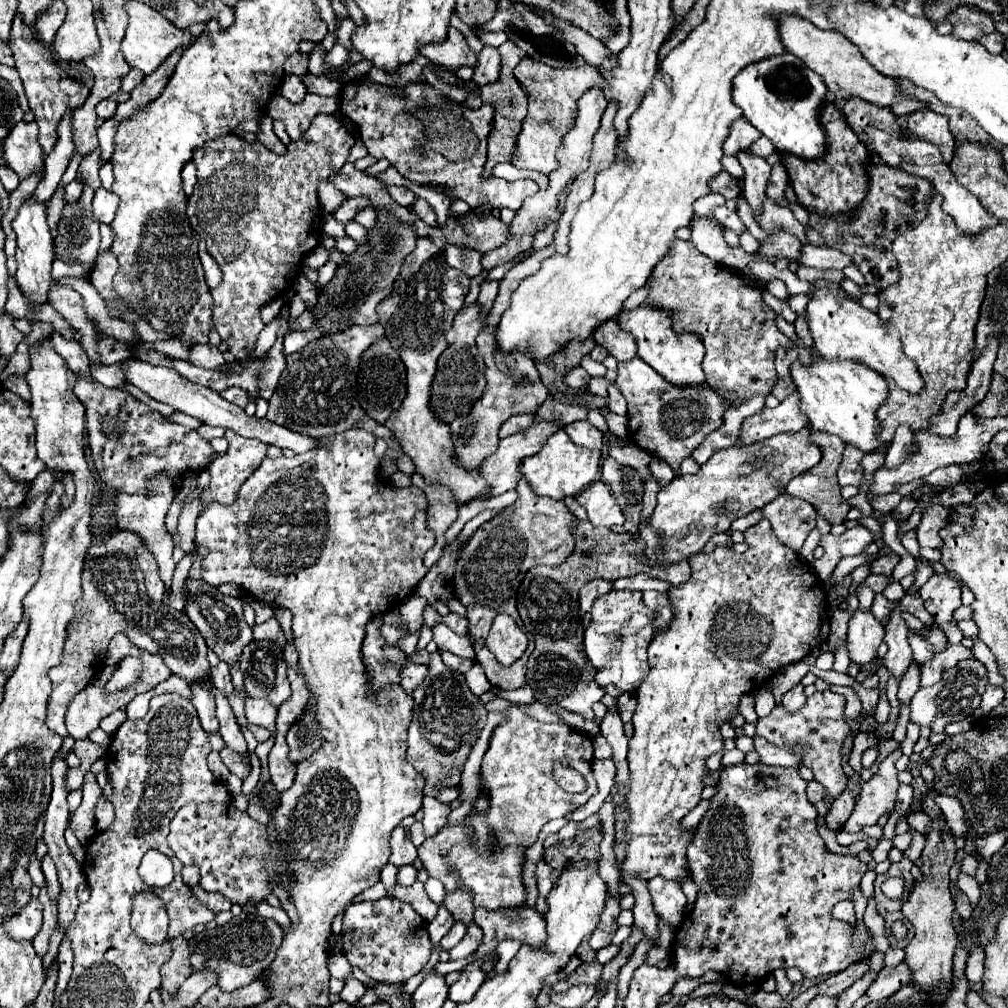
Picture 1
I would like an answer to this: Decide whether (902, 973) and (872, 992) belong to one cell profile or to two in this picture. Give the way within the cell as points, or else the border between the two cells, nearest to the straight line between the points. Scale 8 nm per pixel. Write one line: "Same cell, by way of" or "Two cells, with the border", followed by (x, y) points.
Same cell, by way of (887, 983)

